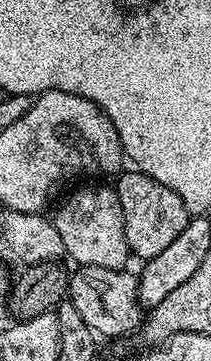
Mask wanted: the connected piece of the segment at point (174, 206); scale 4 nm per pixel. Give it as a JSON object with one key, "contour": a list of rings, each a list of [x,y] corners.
{"contour":[[[138,169],[124,170],[114,180],[113,186],[117,201],[121,201],[121,213],[125,217],[125,241],[134,258],[139,258],[139,261],[152,259],[167,246],[173,245],[173,241],[177,241],[189,216],[181,197],[177,197],[173,189],[161,185],[161,181],[153,181],[153,177]]]}

